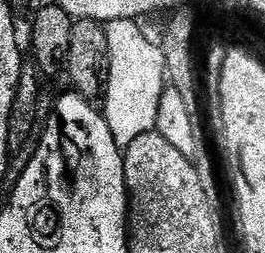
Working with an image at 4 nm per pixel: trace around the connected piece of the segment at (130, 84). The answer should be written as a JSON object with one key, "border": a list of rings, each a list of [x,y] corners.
{"border":[[[138,20],[133,21],[108,21],[106,22],[105,28],[107,31],[107,38],[109,39],[109,79],[107,80],[107,91],[105,94],[105,102],[107,101],[107,106],[102,106],[101,112],[104,117],[106,117],[109,123],[109,131],[113,131],[113,139],[119,146],[125,147],[129,143],[133,143],[133,139],[137,139],[141,135],[152,132],[155,129],[155,124],[157,123],[157,106],[161,104],[161,95],[163,94],[165,88],[165,82],[168,80],[167,69],[166,69],[166,59],[163,54],[162,48],[158,44],[155,45],[150,41],[149,38],[143,34],[143,29]]]}

